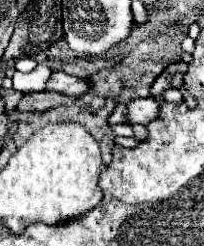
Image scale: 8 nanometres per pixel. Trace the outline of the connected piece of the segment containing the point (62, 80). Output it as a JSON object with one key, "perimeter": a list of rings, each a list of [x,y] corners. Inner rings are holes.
{"perimeter":[[[60,71],[60,73],[50,75],[50,79],[46,81],[46,91],[58,91],[62,95],[76,97],[76,95],[88,93],[90,85],[84,79],[78,79],[78,77],[72,77],[72,75],[66,75],[64,71]]]}

